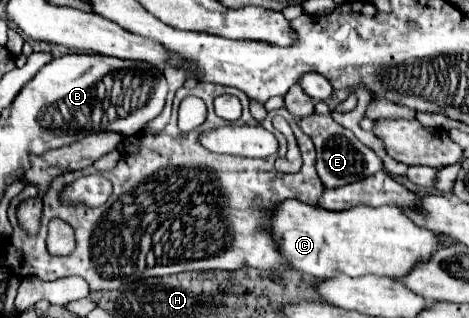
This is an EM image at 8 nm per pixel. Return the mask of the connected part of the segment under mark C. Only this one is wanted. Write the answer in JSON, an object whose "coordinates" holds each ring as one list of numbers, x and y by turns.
{"coordinates":[[287,200,275,208,275,216,271,224,273,224,273,240,281,256,287,258,295,270,313,274,323,280,337,274,347,274,351,278,365,276,365,274,403,278,409,274,411,266,415,268,417,262,429,260,439,250,437,236,423,226,415,226,415,222,409,216,405,216,397,206,379,206,379,208,355,206,343,212,329,212,297,200]]}

